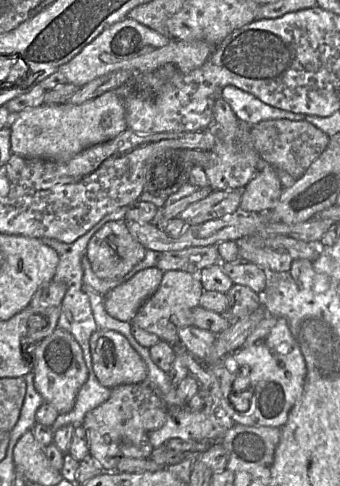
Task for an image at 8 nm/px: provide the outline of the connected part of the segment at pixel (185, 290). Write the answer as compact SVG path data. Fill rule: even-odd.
M178 270L167 271L163 275L158 289L142 304L131 322L132 325L155 334L174 349L176 357L168 374L171 384L175 388L188 374L191 374L177 354L177 347L180 346L178 332L183 327L192 326L192 311L200 306L204 292L205 290L196 274Z

